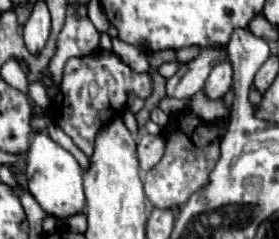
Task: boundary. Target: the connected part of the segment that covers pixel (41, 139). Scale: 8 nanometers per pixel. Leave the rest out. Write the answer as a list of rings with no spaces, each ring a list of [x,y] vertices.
[[[36,130],[26,152],[26,188],[46,210],[46,214],[56,218],[68,218],[84,210],[86,198],[82,188],[82,170],[76,158],[56,144],[44,130]]]

